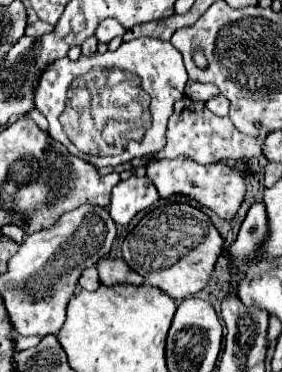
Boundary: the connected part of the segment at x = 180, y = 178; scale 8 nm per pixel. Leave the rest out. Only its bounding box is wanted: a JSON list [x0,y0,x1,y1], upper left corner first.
[146,157,246,219]

